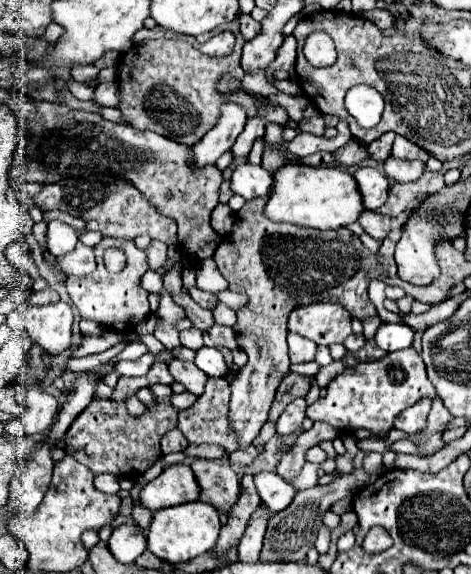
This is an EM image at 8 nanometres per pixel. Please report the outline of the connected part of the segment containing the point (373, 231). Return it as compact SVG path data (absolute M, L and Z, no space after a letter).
M372 210L362 212L362 216L358 220L360 220L364 232L368 232L376 240L386 238L388 232L390 232L390 228L392 228L392 218L390 216L378 214L378 212L372 212Z

